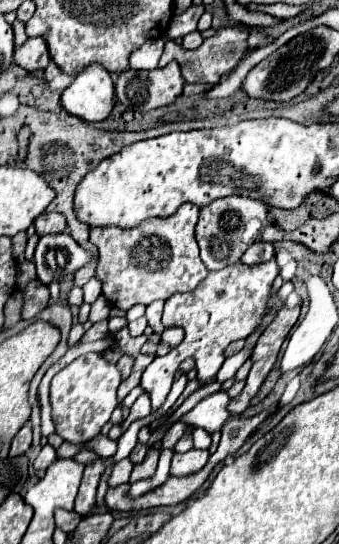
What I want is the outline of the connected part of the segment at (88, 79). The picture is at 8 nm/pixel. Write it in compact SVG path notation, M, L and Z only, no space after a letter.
M98 63L78 73L68 89L62 93L62 107L84 121L104 121L116 103L114 83L110 73Z

